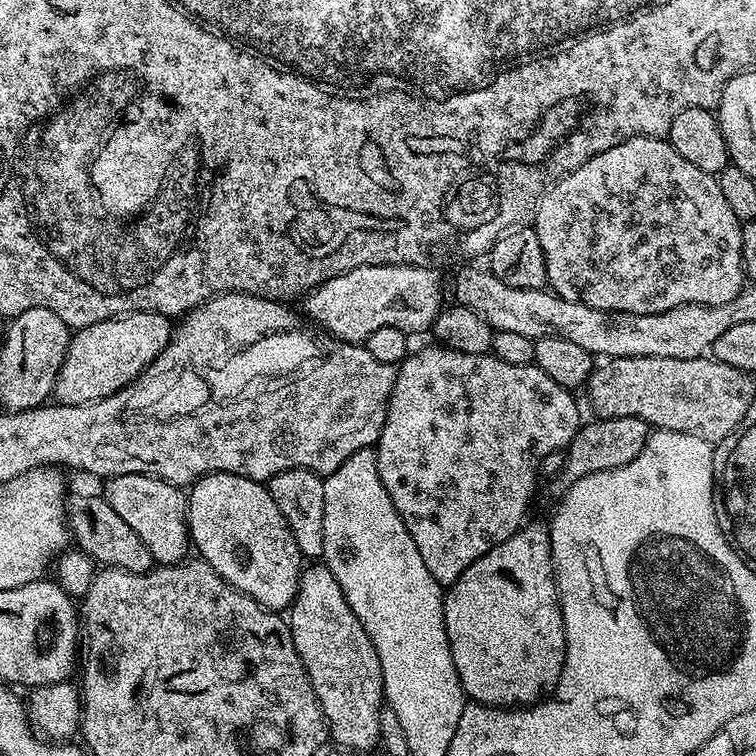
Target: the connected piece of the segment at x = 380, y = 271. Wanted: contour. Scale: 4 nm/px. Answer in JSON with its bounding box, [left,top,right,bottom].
[302,264,445,344]

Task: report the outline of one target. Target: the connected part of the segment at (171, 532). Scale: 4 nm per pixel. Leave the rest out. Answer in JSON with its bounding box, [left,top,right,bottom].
[103,474,189,565]

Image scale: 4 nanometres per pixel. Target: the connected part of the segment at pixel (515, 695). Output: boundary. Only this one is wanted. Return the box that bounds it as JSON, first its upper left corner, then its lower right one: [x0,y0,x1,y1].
[444,523,566,708]

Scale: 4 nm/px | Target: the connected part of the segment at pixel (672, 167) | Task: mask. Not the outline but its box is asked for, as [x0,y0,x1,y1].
[534,136,745,314]

